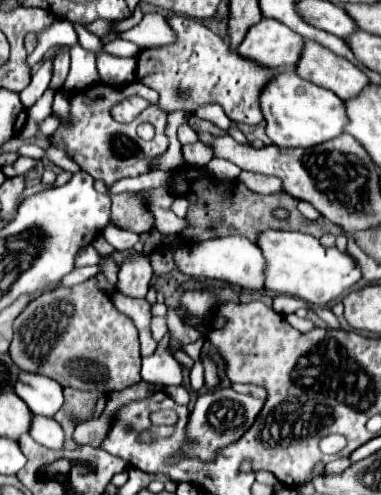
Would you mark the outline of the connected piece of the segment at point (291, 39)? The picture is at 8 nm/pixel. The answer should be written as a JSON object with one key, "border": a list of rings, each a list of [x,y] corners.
{"border":[[[263,18],[251,26],[237,52],[269,66],[269,68],[295,68],[305,46],[305,38],[283,26],[273,18]]]}

